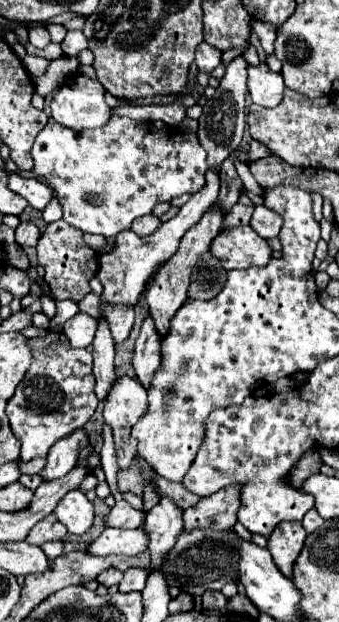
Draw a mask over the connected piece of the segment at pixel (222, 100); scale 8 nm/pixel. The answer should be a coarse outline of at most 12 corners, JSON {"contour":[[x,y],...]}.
{"contour":[[235,57],[203,107],[209,165],[241,143],[249,63]]}

